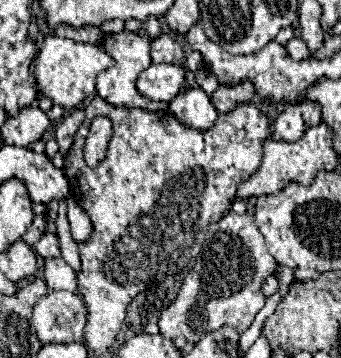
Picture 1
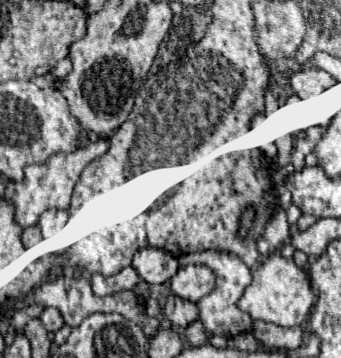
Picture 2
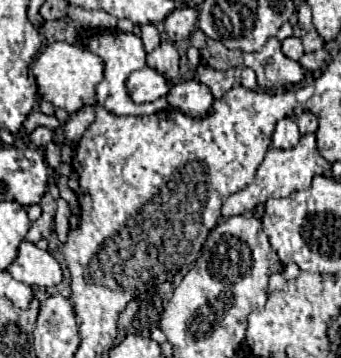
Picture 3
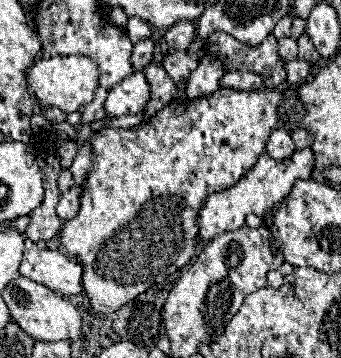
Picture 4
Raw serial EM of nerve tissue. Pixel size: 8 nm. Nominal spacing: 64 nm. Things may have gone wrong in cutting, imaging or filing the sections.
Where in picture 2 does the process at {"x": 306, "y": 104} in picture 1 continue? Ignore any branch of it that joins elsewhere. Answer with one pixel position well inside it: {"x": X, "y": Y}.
{"x": 30, "y": 239}

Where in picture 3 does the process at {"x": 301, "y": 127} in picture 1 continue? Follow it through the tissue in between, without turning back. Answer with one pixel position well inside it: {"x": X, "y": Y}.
{"x": 286, "y": 137}

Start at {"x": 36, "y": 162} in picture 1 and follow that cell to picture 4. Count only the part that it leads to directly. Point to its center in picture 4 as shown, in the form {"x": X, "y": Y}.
{"x": 8, "y": 185}

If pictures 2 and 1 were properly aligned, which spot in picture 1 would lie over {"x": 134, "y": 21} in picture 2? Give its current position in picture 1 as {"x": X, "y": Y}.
{"x": 199, "y": 323}

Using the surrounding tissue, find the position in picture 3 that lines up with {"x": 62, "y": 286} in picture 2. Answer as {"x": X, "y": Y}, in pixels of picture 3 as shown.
{"x": 284, "y": 81}

